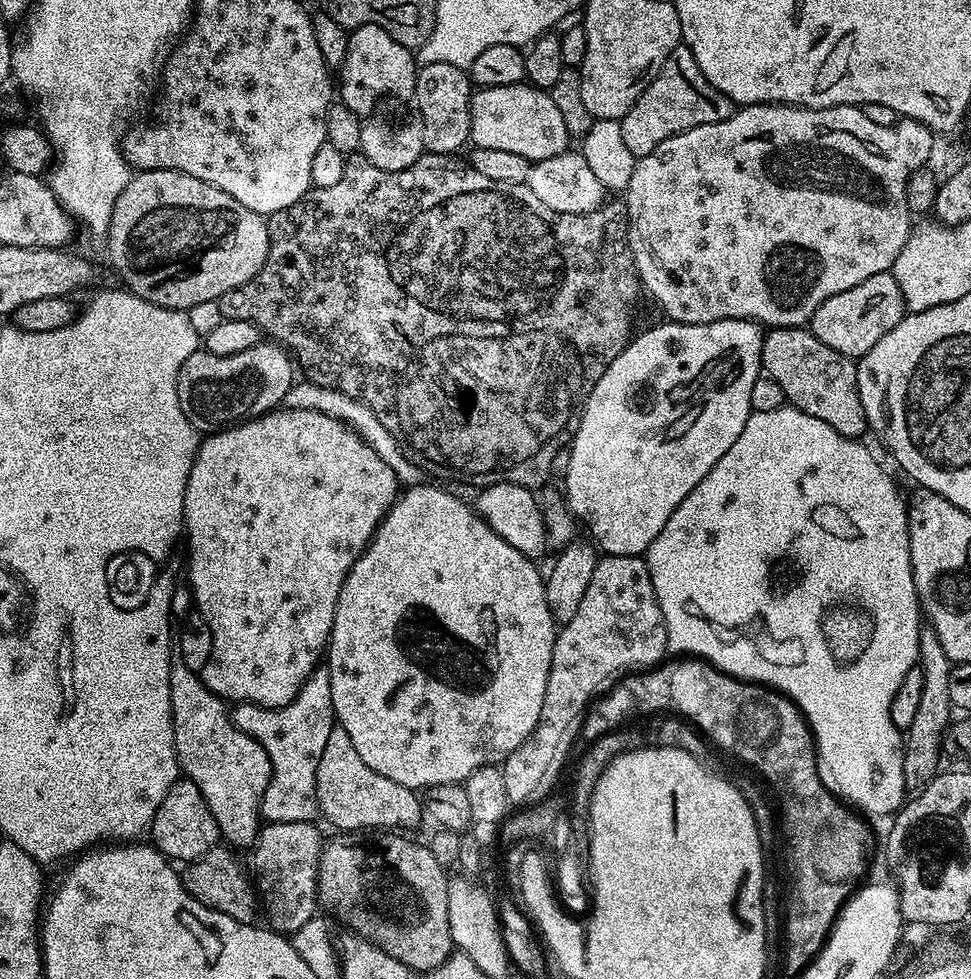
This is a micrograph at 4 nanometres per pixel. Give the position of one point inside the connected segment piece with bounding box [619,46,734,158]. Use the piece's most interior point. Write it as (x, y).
(679, 97)

